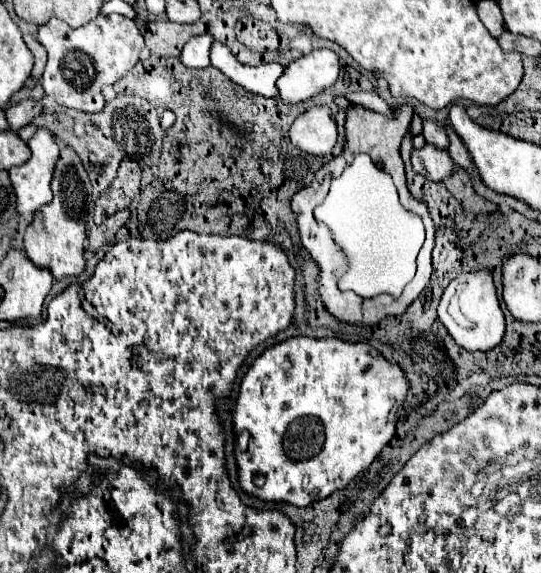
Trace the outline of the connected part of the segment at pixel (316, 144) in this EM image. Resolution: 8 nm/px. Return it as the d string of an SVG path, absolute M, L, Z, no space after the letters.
M328 106L304 112L290 126L290 142L312 156L328 156L338 142L338 126Z

